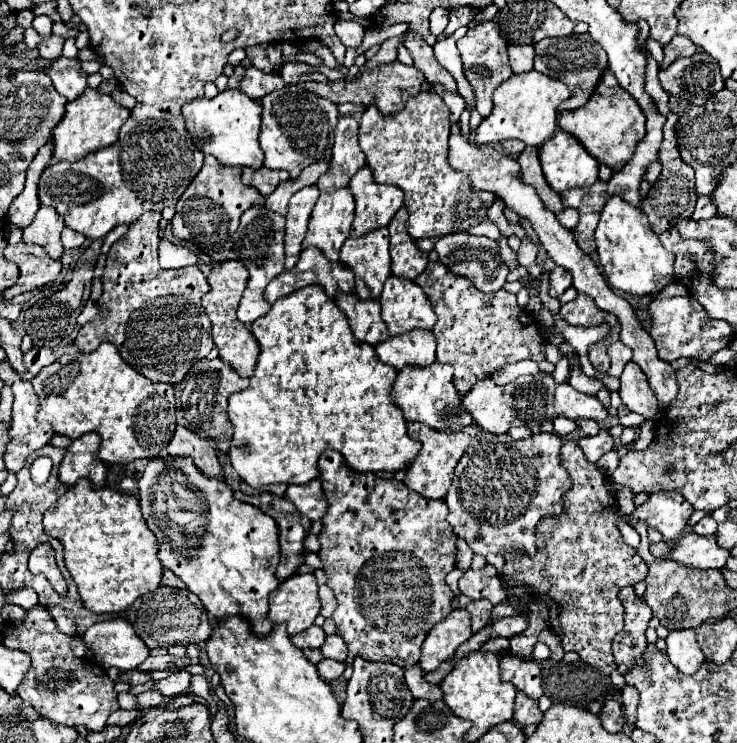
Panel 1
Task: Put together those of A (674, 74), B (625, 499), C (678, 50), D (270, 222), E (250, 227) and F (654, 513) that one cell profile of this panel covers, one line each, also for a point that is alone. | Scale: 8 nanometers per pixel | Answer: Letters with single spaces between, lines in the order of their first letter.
A
B
C
D E
F

